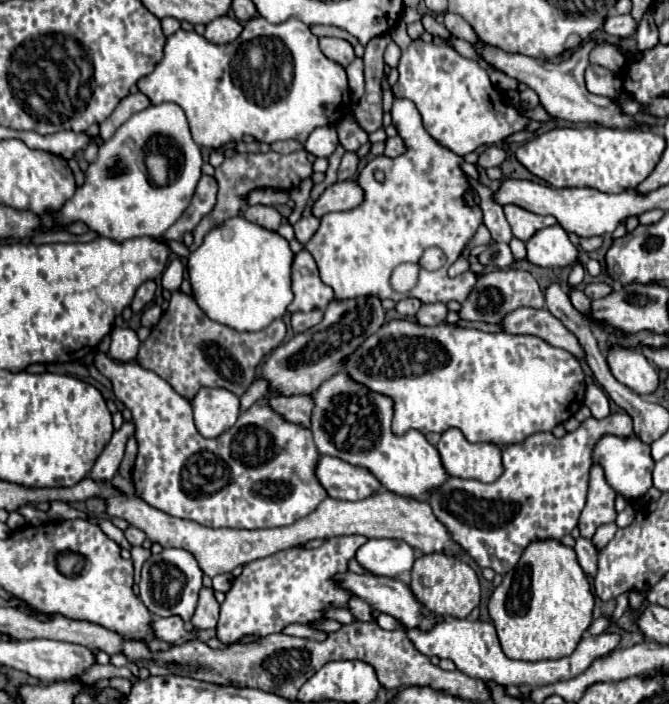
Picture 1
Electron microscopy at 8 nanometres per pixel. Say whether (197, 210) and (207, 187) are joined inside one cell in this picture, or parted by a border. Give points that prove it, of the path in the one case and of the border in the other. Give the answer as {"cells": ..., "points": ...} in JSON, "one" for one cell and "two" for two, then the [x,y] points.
{"cells":"one","points":[[206,207]]}

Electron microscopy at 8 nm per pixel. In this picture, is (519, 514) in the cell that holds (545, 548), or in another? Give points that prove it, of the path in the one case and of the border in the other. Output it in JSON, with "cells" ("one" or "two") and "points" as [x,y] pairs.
{"cells":"two","points":[[501,577],[517,566],[521,555],[533,541],[539,539],[561,540]]}

